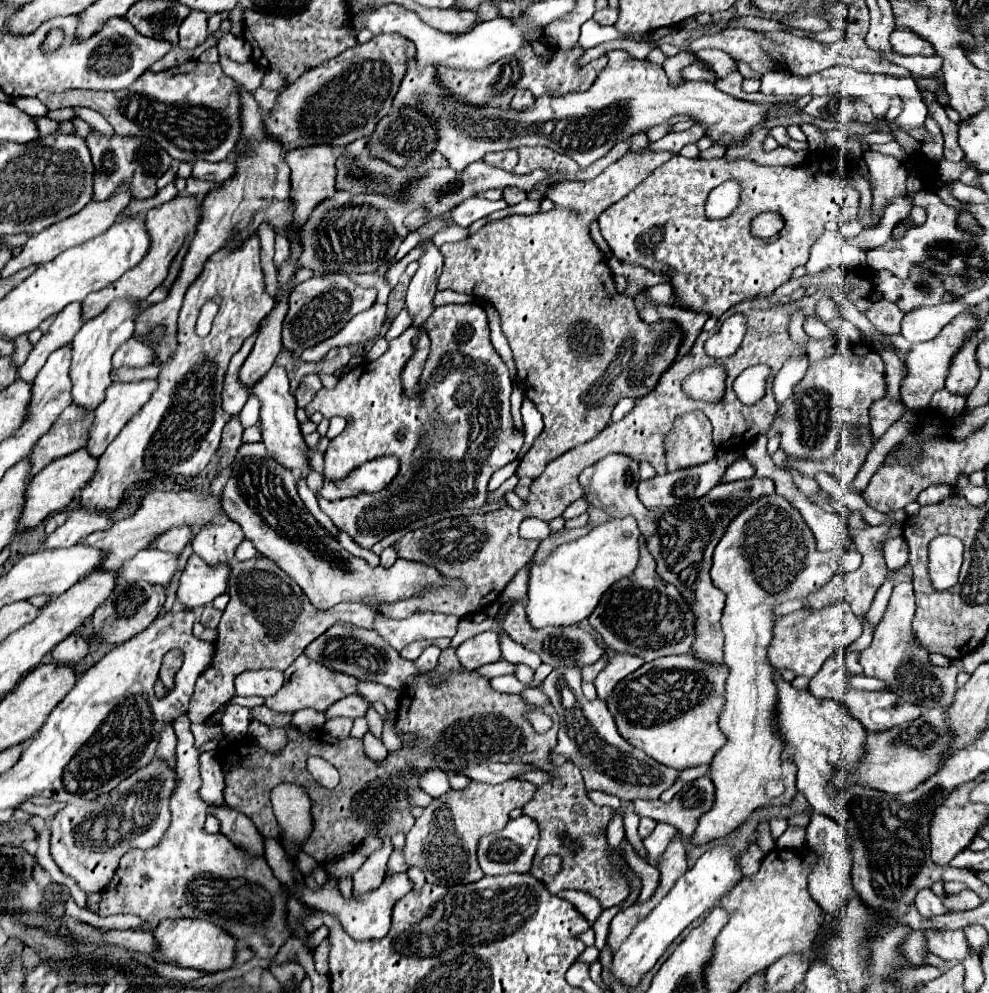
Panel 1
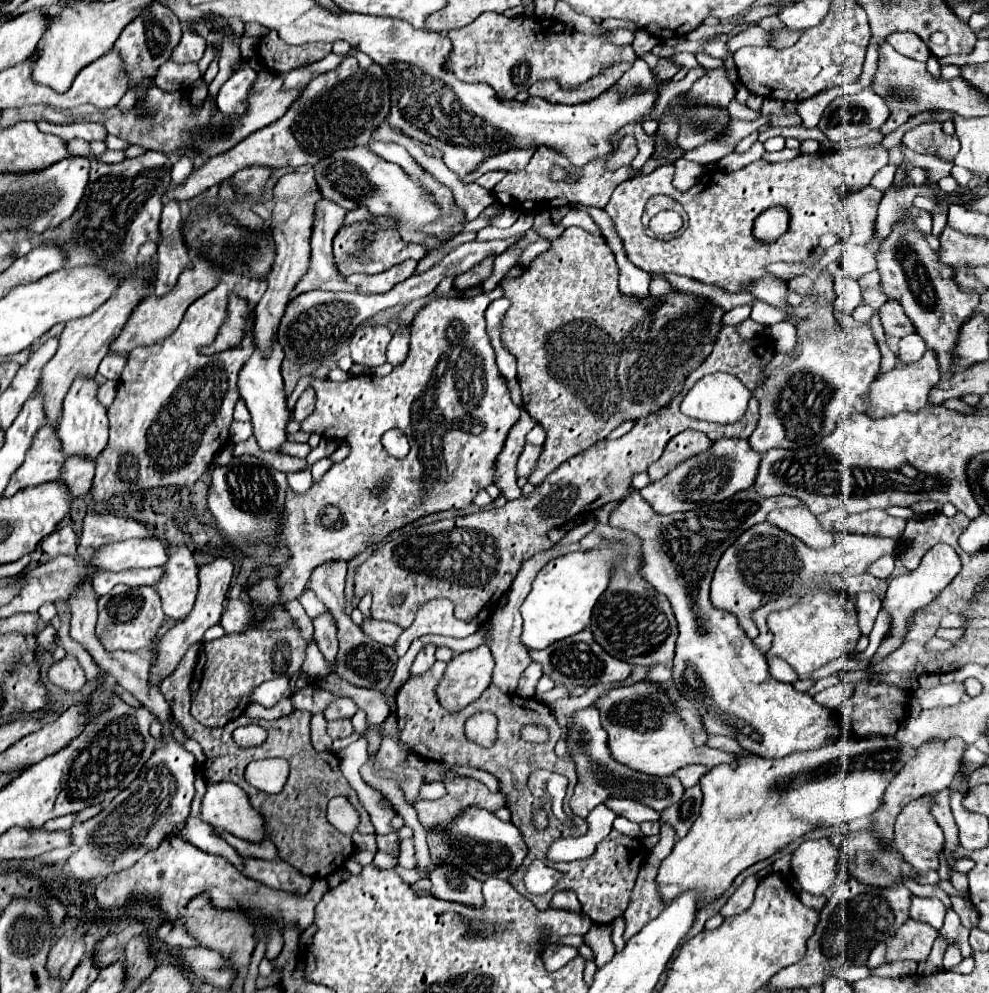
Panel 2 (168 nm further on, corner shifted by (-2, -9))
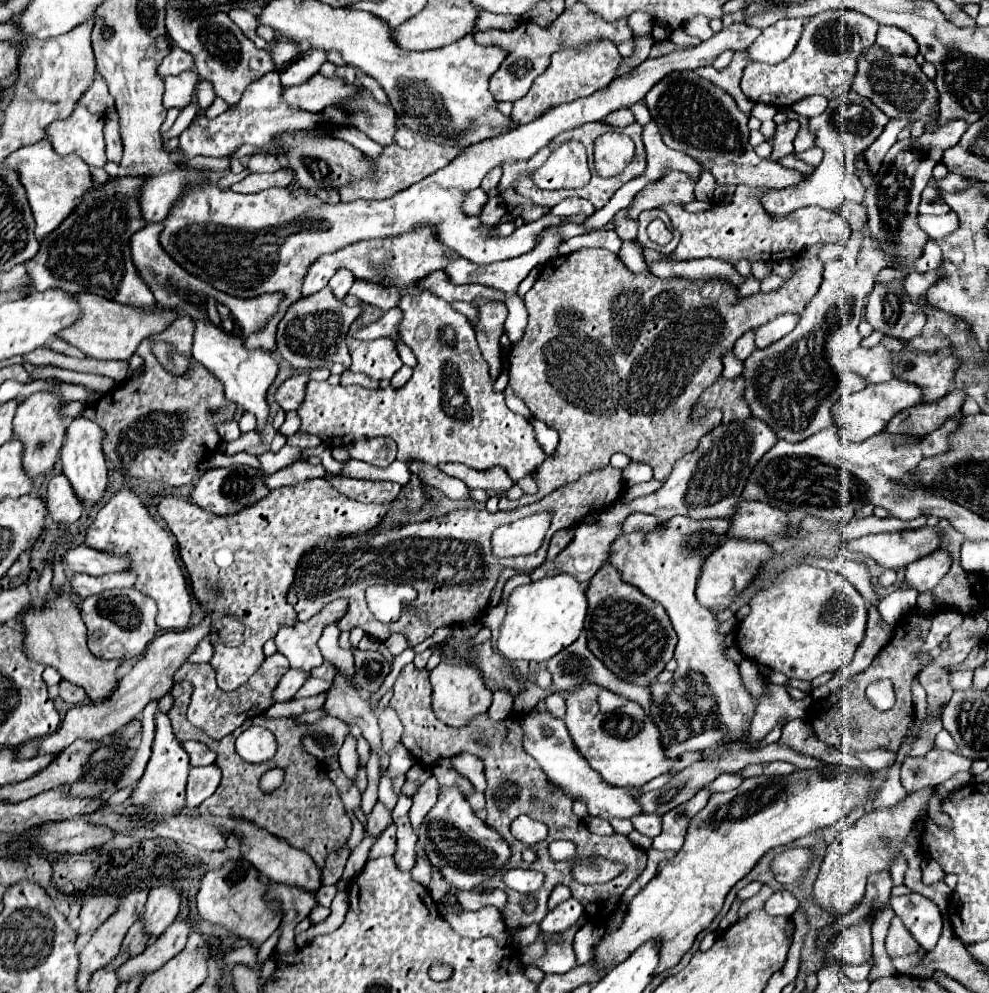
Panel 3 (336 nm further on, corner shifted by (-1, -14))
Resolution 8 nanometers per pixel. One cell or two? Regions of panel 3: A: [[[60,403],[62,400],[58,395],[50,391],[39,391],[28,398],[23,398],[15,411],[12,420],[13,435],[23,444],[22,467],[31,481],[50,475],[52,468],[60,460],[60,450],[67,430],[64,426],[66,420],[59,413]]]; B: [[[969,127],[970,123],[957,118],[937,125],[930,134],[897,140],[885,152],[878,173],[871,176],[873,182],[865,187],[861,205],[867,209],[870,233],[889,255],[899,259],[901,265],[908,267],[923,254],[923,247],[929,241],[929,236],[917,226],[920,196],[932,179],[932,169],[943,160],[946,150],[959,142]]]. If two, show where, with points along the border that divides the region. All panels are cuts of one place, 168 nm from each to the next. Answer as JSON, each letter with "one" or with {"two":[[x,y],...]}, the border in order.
{"A":"one","B":"one"}

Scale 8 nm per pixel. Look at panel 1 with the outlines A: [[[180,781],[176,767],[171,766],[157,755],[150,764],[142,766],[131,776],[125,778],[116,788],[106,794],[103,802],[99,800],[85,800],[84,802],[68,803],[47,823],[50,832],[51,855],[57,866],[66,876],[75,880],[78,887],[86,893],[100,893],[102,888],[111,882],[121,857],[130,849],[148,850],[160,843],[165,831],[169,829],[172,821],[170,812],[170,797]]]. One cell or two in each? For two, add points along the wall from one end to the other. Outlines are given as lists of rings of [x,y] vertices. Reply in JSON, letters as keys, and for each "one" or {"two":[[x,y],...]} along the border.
{"A":"one"}

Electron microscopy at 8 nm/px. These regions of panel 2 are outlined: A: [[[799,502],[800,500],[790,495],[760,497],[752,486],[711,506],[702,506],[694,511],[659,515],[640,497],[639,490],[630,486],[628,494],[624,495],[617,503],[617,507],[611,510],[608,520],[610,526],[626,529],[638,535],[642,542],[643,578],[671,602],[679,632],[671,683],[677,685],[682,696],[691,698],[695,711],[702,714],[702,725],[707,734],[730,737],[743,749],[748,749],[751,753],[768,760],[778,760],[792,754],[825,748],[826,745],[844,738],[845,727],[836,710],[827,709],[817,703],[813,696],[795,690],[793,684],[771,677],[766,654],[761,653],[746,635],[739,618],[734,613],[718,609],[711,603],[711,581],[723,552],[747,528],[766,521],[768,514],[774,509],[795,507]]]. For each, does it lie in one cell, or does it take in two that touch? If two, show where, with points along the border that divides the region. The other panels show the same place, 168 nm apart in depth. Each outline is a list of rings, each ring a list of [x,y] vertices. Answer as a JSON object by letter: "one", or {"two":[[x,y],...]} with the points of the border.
{"A":"one"}

